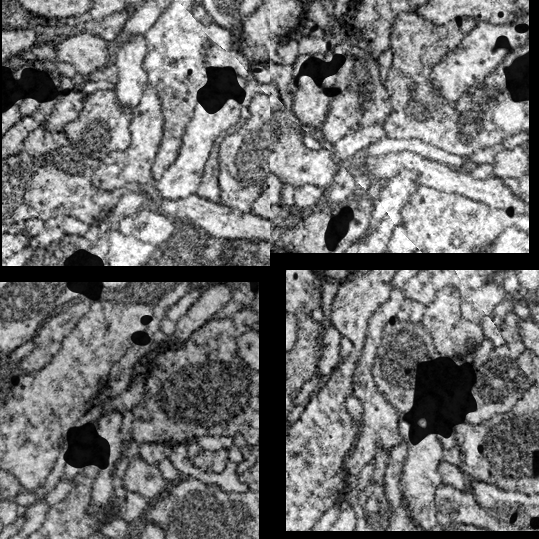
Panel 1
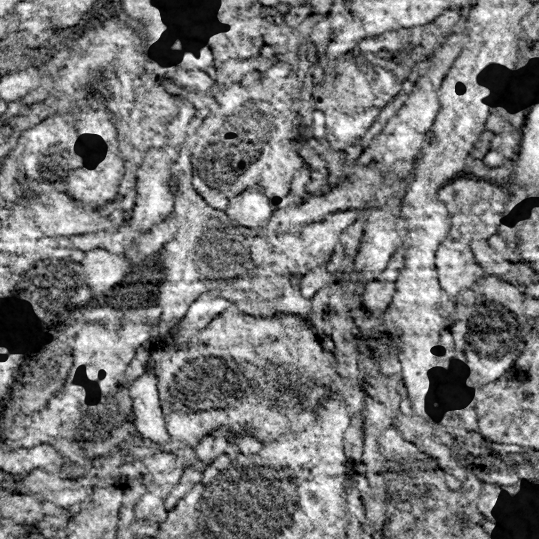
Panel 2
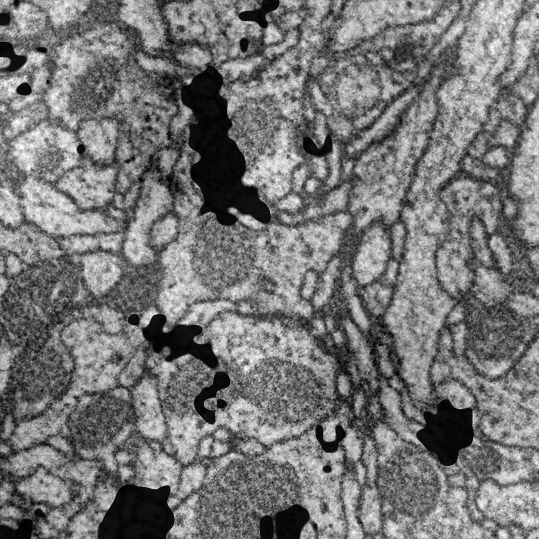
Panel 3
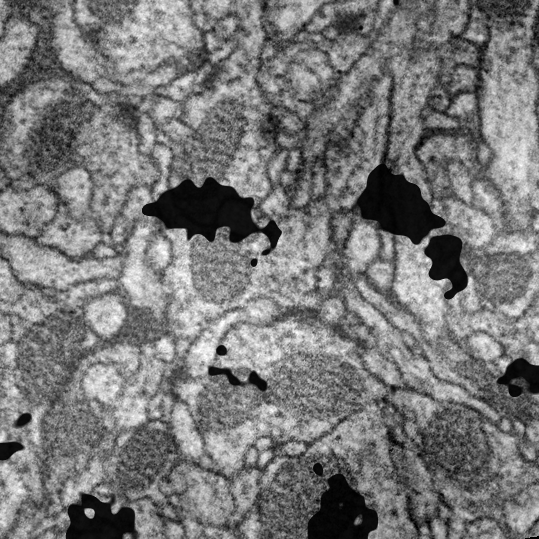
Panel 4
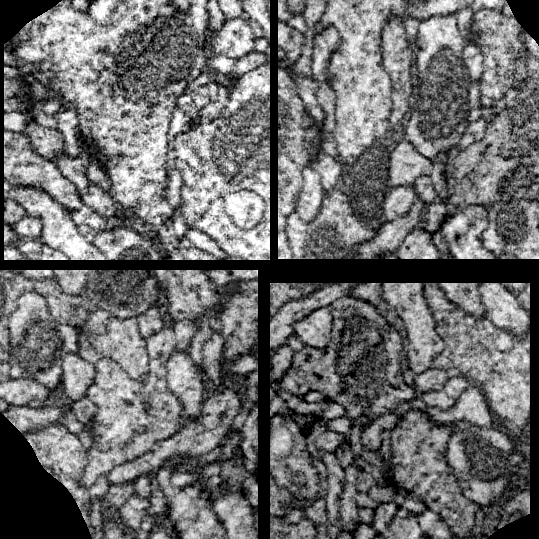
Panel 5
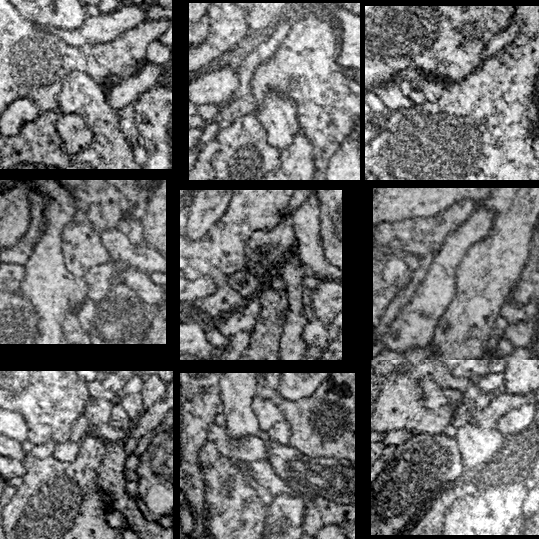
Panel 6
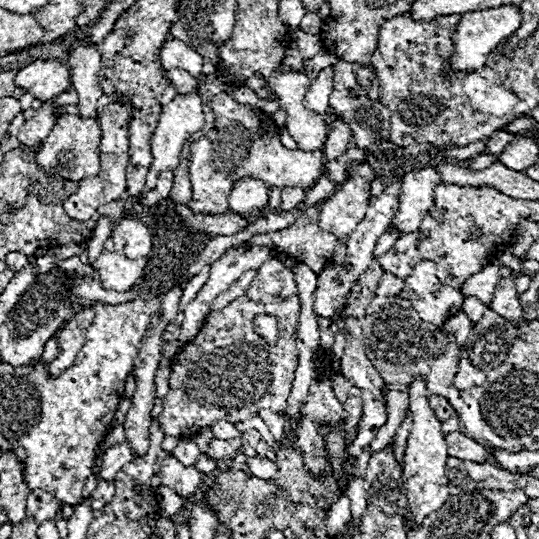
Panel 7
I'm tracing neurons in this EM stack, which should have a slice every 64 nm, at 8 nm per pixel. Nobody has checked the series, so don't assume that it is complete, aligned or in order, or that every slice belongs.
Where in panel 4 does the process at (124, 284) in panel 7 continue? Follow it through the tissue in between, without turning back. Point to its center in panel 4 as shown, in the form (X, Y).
(105, 315)

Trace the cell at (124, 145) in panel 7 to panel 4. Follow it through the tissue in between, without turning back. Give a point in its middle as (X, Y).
(76, 239)

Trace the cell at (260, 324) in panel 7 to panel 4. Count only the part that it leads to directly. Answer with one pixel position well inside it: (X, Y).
(212, 273)

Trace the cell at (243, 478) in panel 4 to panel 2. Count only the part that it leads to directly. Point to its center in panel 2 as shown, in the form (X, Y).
(191, 477)

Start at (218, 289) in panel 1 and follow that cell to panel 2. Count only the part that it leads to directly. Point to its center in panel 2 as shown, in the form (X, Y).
(205, 309)

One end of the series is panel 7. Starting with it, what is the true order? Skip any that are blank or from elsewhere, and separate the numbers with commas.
7, 1, 5, 6, 2, 3, 4

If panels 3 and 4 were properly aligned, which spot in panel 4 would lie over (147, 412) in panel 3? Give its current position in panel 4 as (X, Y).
(185, 437)

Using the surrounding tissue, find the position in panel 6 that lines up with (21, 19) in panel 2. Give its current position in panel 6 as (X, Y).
(210, 22)

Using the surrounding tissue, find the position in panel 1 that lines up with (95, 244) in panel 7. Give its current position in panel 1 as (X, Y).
(113, 223)

